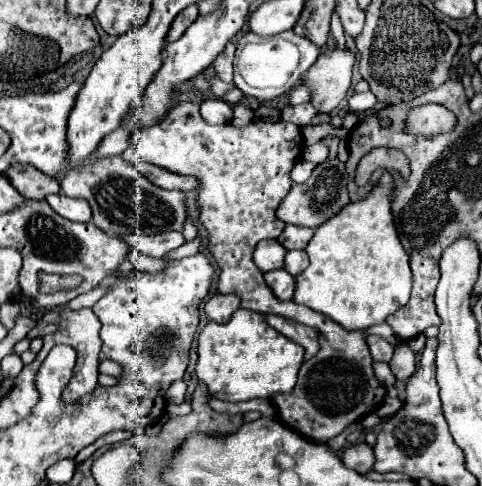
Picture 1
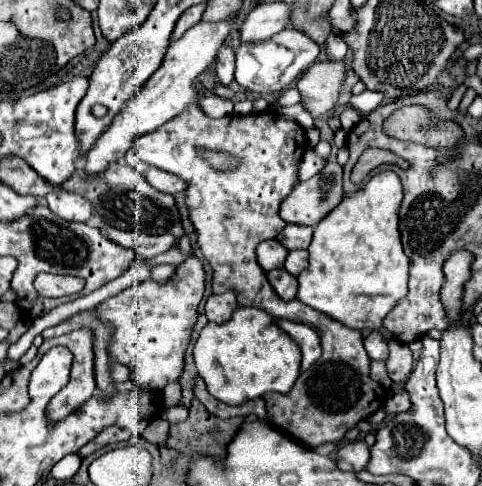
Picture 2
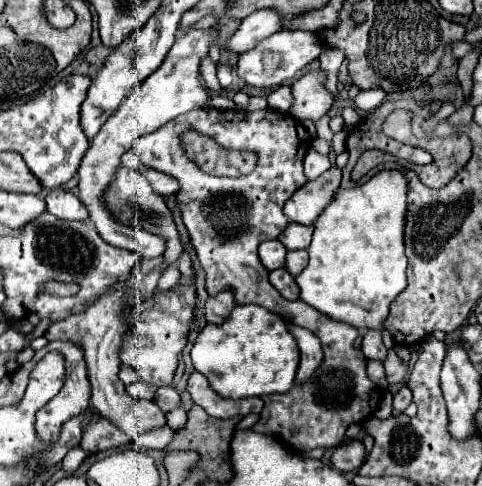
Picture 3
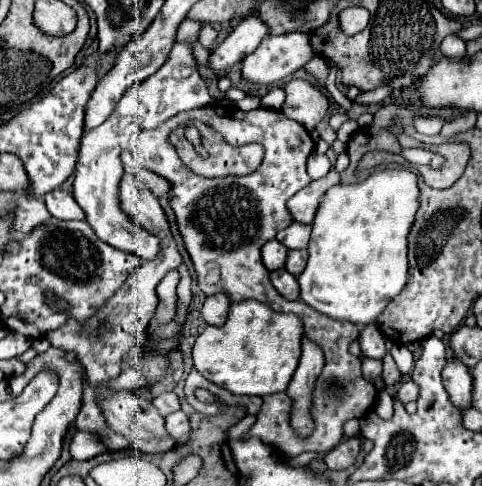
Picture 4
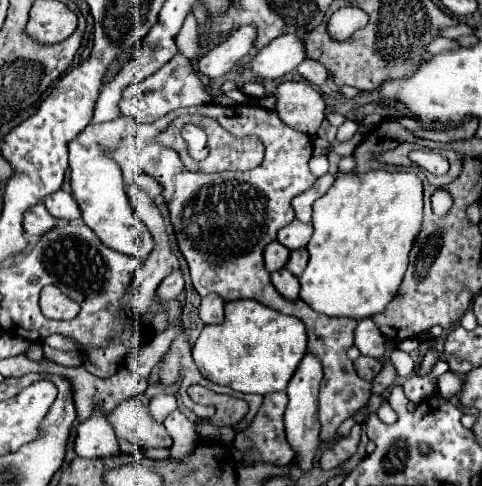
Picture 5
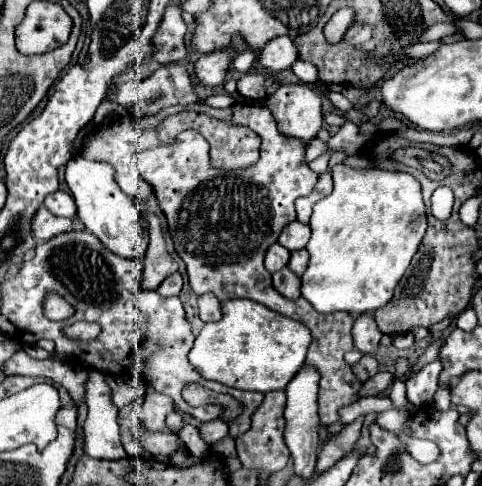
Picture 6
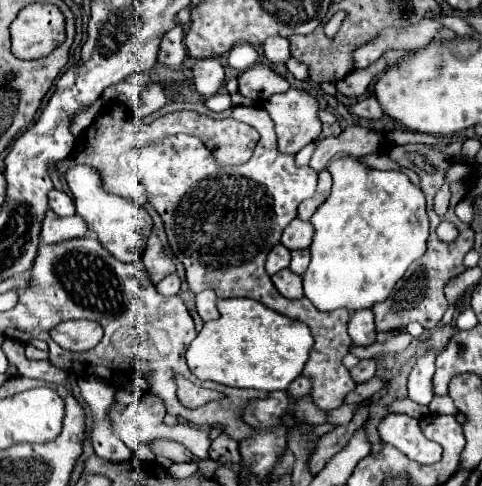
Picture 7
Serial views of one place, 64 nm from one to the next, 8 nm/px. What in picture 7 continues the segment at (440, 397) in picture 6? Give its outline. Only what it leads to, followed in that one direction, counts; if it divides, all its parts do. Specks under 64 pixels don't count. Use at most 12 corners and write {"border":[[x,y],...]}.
{"border":[[450,396],[432,398],[432,414],[456,414]]}

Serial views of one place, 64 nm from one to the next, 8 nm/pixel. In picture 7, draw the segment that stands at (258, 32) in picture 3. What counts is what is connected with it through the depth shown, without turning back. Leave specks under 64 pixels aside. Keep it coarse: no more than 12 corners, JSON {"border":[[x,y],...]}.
{"border":[[218,58],[198,60],[192,68],[196,92],[214,96],[224,84]]}

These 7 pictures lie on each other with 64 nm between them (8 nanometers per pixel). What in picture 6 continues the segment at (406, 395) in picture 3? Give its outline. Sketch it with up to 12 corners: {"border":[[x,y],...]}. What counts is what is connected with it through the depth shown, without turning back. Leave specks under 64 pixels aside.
{"border":[[440,362],[422,366],[408,378],[414,406],[432,402],[438,390]]}

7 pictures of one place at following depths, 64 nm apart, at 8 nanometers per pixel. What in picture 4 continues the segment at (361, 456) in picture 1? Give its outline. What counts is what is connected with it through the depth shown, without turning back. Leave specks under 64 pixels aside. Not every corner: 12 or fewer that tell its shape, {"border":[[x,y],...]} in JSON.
{"border":[[360,438],[344,440],[324,456],[328,470],[344,470],[360,452]]}

